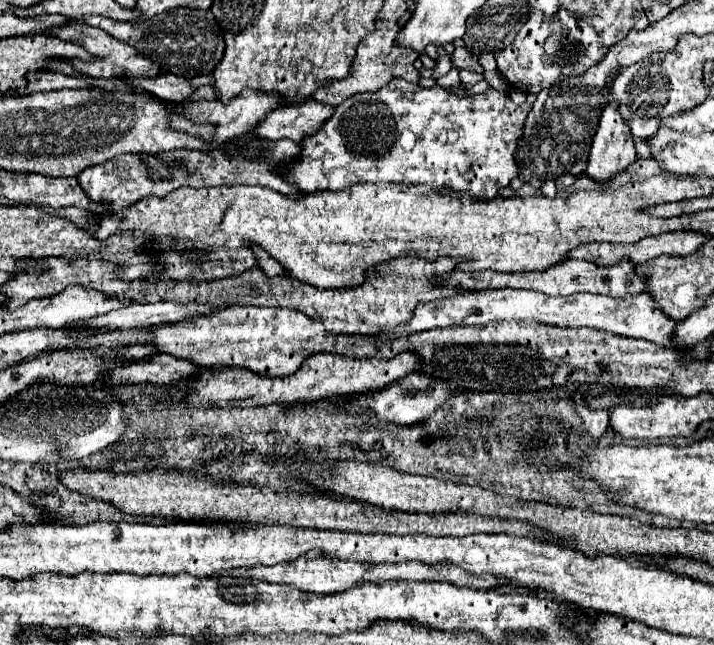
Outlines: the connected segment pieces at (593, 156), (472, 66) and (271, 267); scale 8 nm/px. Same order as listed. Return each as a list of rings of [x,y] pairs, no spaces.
[[[610,101],[602,111],[598,131],[592,139],[586,175],[594,181],[606,183],[634,161],[636,151],[632,133],[626,129],[626,121],[622,121],[622,115],[618,113],[618,101]]]
[[[456,47],[454,49],[454,55],[452,55],[452,63],[458,67],[458,69],[468,69],[468,71],[476,71],[476,73],[484,73],[482,65],[478,63],[478,59],[464,47]]]
[[[254,247],[254,255],[256,255],[256,261],[258,261],[258,265],[260,265],[260,269],[264,271],[264,275],[266,277],[274,277],[274,275],[278,275],[278,261],[272,261],[272,257],[264,251],[264,249],[258,249],[258,247]]]

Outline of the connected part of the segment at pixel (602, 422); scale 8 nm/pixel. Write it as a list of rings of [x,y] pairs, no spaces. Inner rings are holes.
[[[590,409],[588,415],[582,417],[582,419],[584,419],[584,429],[586,429],[586,433],[590,433],[590,435],[604,435],[604,431],[606,431],[606,427],[608,427],[610,415],[608,415],[606,409],[602,409],[602,411]]]

